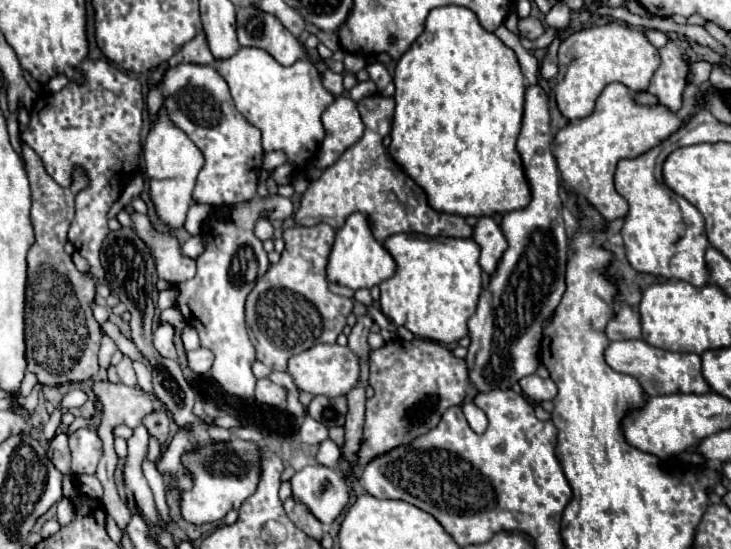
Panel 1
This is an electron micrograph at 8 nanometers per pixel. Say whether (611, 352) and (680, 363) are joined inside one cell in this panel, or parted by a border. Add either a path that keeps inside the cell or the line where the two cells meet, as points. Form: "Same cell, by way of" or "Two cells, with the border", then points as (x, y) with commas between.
Same cell, by way of (650, 357), (657, 373), (667, 375)

